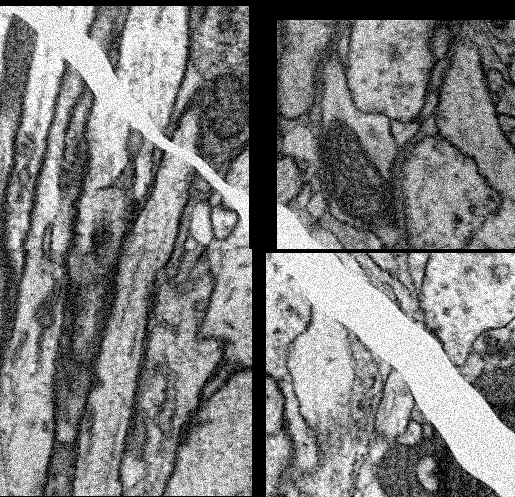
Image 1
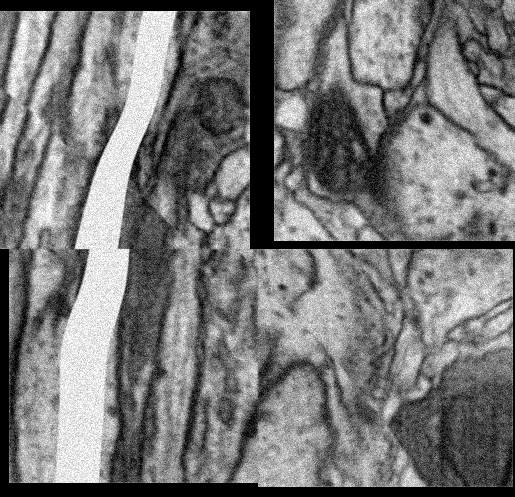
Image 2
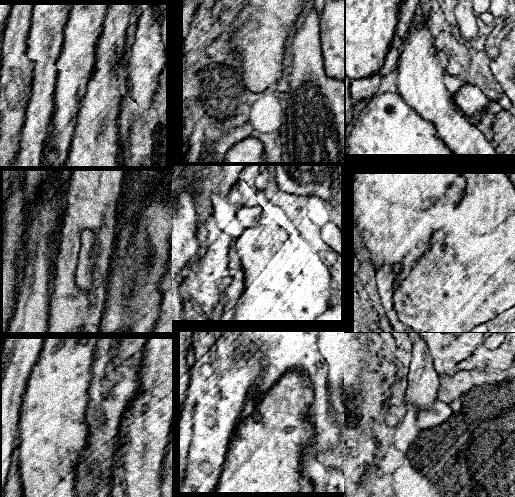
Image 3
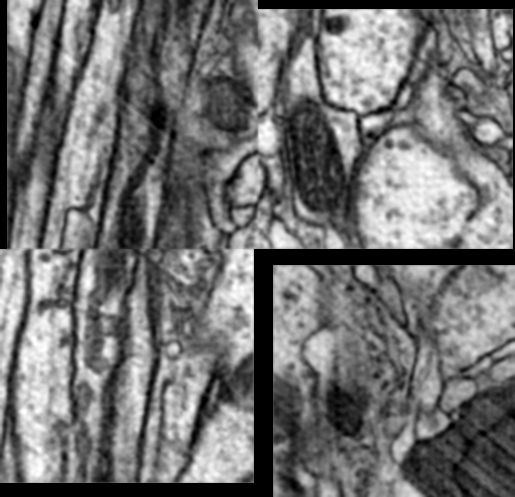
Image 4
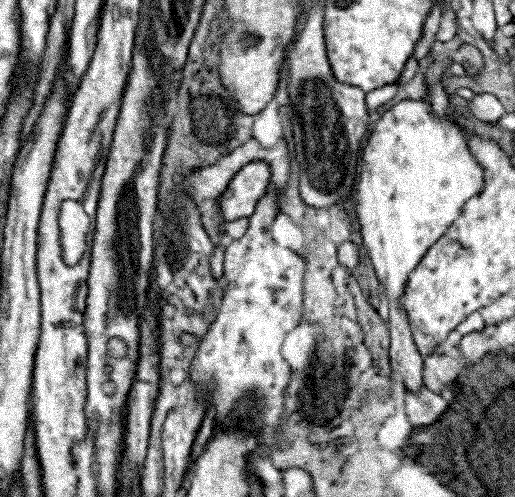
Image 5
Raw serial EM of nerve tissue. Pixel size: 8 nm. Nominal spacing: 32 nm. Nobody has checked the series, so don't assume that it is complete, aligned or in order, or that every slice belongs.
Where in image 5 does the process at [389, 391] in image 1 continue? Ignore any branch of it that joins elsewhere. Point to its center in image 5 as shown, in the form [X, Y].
[416, 175]

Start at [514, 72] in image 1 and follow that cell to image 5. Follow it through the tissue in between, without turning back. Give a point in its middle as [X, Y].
[484, 18]

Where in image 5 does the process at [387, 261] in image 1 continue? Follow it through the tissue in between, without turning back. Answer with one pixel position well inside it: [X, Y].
[347, 254]

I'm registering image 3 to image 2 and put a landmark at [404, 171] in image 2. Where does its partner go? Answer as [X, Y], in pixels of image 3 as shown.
[371, 183]

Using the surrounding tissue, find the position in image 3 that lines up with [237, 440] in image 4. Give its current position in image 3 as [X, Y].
[266, 462]

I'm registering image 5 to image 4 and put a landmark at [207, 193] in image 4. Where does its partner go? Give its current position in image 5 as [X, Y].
[199, 208]

